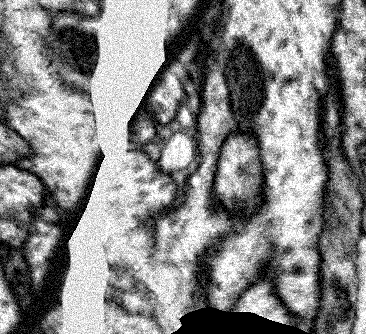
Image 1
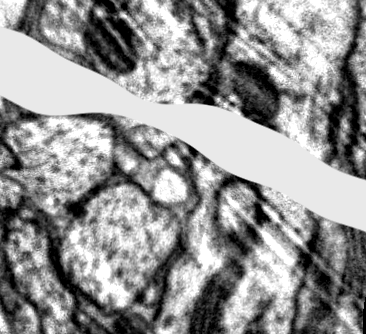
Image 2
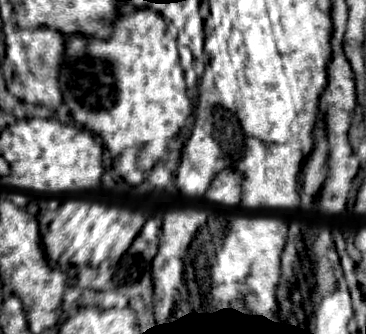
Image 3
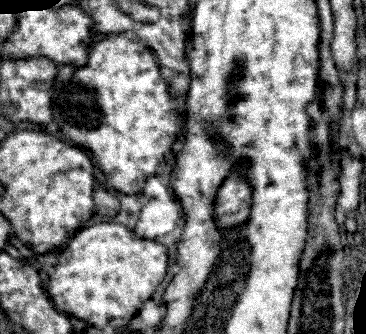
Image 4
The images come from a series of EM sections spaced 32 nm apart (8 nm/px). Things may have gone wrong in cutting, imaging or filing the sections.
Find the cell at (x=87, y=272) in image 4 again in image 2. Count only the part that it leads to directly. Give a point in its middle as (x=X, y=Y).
(x=115, y=244)

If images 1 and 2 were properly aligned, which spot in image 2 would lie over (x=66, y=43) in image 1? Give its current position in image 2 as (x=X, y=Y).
(x=101, y=36)

